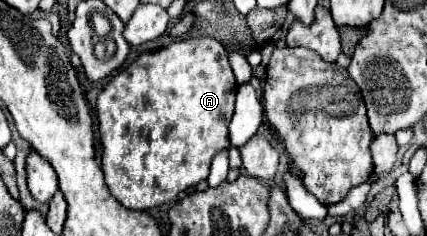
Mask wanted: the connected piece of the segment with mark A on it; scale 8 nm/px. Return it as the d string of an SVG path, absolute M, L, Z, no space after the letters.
M195 37L195 39L183 39L183 41L173 41L167 47L161 47L157 51L141 53L129 67L125 67L121 73L117 73L107 87L99 93L97 99L97 119L99 119L99 131L101 131L101 145L103 145L103 159L101 159L101 169L105 173L105 181L109 185L109 191L113 197L125 205L127 209L137 209L145 211L151 207L159 207L163 203L173 201L181 191L187 187L195 187L199 181L207 179L209 175L209 165L213 157L225 149L229 149L229 123L233 117L233 107L235 107L235 91L237 91L237 81L235 75L229 67L227 61L227 51L223 45L213 39L213 37Z

